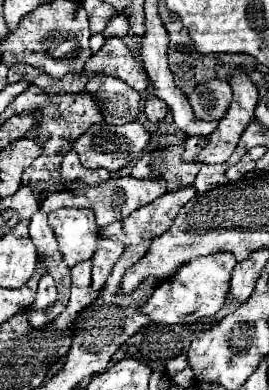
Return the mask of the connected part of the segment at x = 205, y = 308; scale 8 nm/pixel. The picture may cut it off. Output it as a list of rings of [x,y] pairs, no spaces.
[[[215,253],[207,257],[197,257],[183,265],[171,279],[159,283],[151,299],[141,307],[141,313],[147,313],[155,323],[193,323],[199,317],[215,315],[227,299],[231,271],[235,267],[235,257],[231,253]]]

